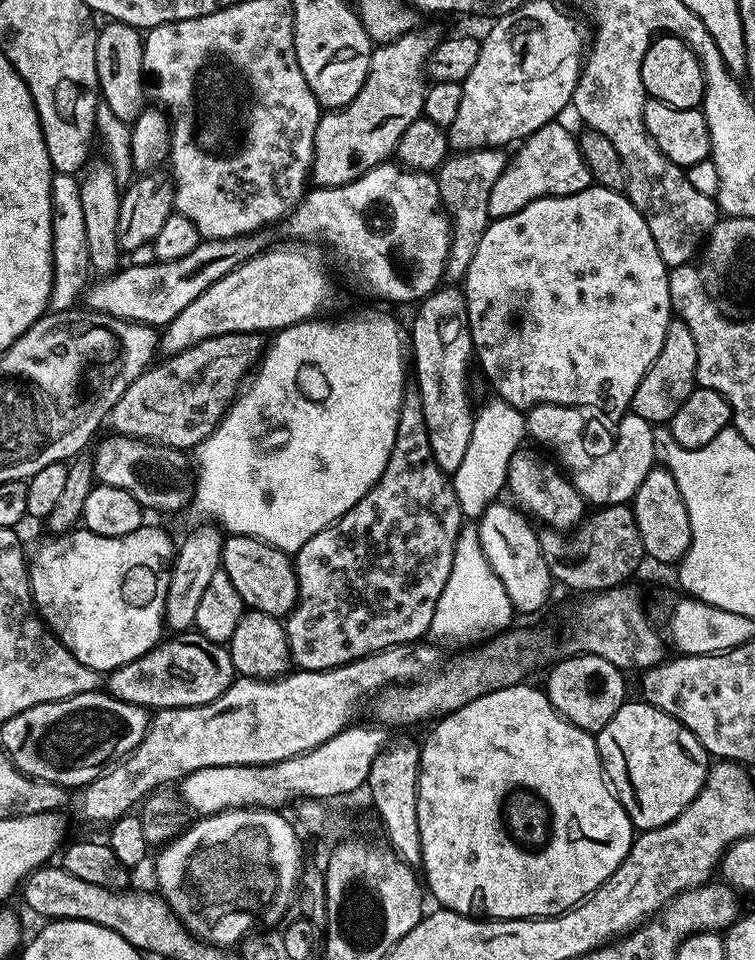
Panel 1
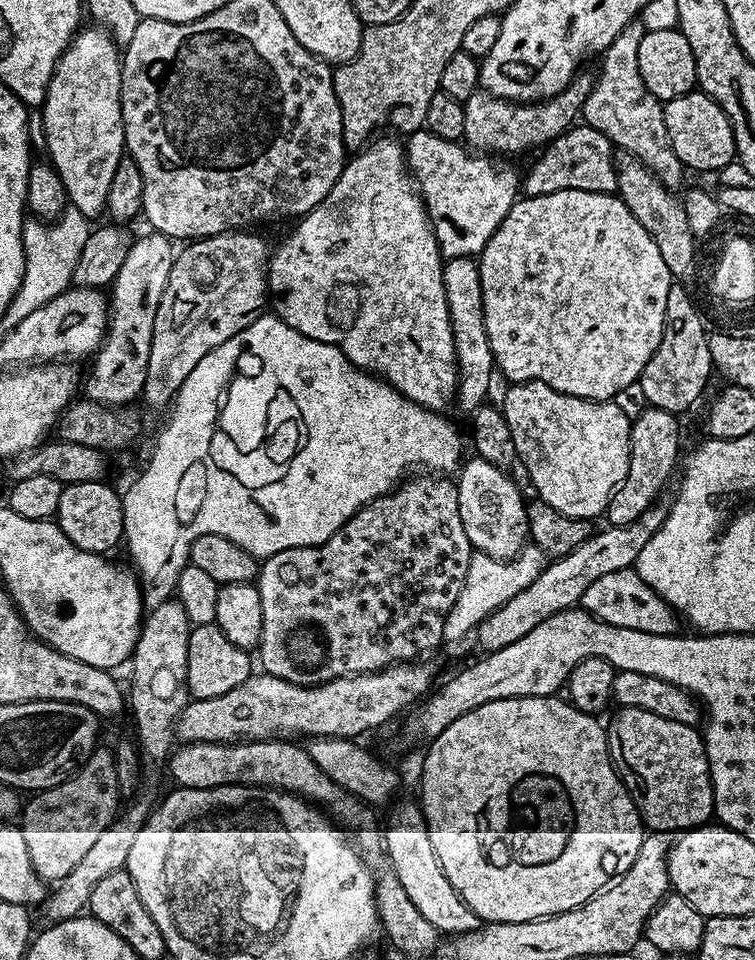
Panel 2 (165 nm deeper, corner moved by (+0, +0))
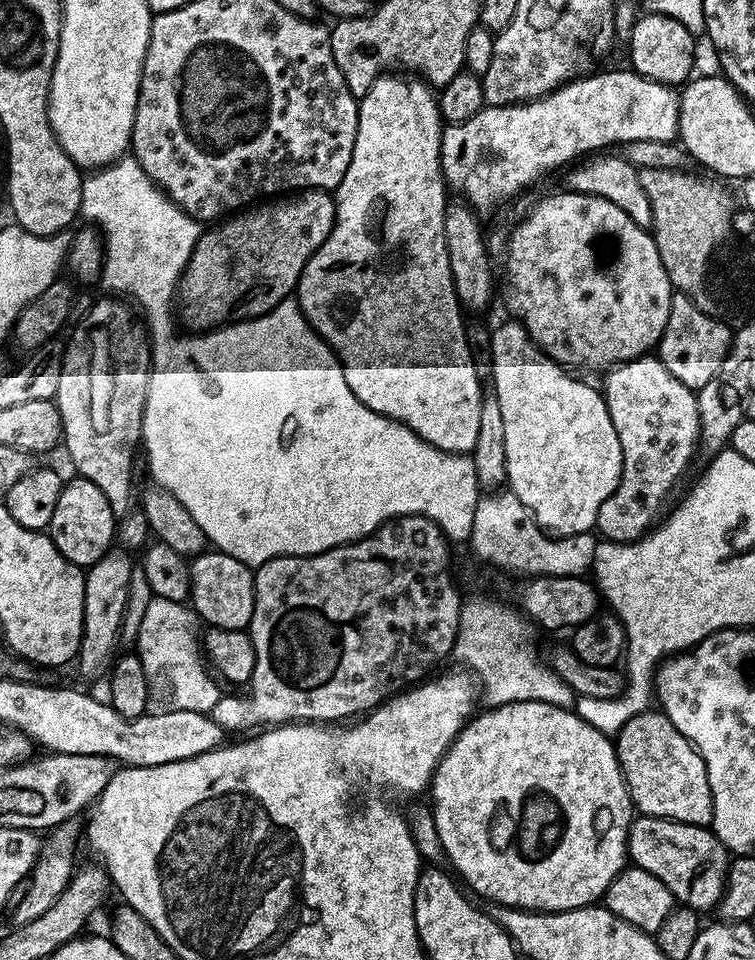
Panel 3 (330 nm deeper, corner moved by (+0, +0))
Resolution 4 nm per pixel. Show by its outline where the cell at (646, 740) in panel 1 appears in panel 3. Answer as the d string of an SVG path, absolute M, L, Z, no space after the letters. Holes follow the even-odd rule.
M649 710L630 718L626 726L614 737L620 773L628 784L628 795L637 813L657 816L663 820L677 820L683 824L708 826L712 823L712 791L706 774L704 760L694 745L677 730L674 722L663 711Z

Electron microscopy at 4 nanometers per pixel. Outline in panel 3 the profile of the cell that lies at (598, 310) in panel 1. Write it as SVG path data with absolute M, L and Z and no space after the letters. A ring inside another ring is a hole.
M567 190L556 192L553 196L538 201L533 206L532 213L513 230L512 237L508 240L508 261L504 264L504 304L512 311L511 315L523 324L537 348L541 348L551 360L555 360L561 366L571 366L573 369L607 369L609 366L623 364L625 360L637 360L638 357L651 353L659 345L660 336L666 330L673 295L672 283L662 266L662 258L658 254L658 246L651 231L639 228L628 215L618 210L618 206L614 206L614 202L606 198Z

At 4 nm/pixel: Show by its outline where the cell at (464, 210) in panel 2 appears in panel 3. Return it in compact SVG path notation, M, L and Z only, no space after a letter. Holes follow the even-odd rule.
M625 70L625 72L596 72L593 76L587 74L579 78L569 80L560 88L555 88L547 96L540 96L537 100L529 100L527 104L498 104L486 106L474 118L466 118L466 122L461 124L448 124L440 133L440 169L444 172L444 182L449 189L456 191L455 195L463 199L465 204L469 204L477 213L492 212L499 204L504 204L507 200L512 200L523 188L531 186L535 180L543 178L547 172L552 172L555 168L560 168L563 164L571 165L589 154L599 153L601 150L608 150L611 144L623 146L630 142L666 142L675 141L678 136L678 114L680 113L680 92L671 84L654 82L638 73Z

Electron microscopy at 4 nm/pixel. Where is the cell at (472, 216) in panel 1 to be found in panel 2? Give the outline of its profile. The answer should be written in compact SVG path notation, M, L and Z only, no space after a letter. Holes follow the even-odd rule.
M578 74L557 96L531 104L518 104L515 100L503 100L486 91L477 90L470 94L468 100L463 101L466 114L463 143L481 154L524 152L527 148L543 149L581 119L583 104L594 81L591 75L584 75Z

